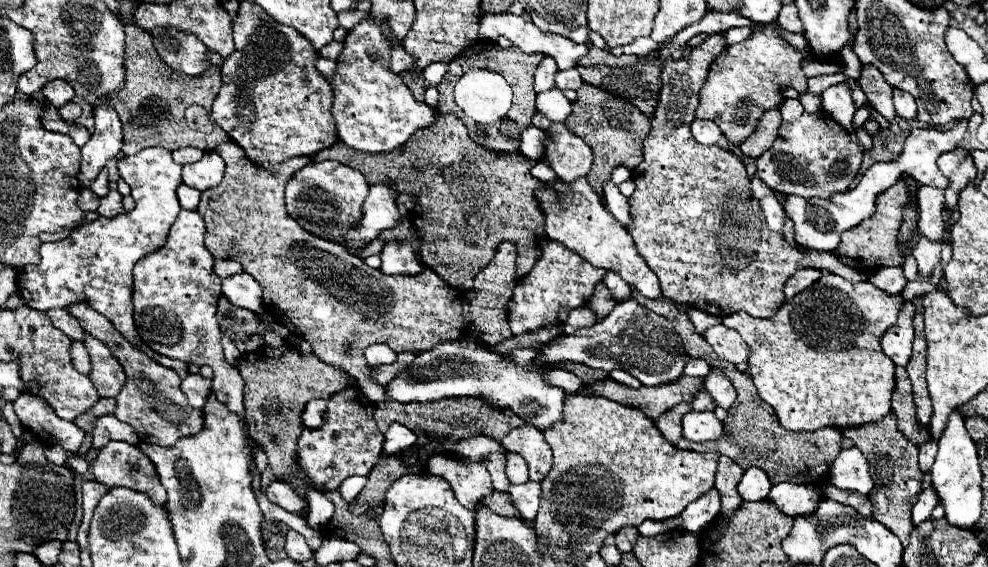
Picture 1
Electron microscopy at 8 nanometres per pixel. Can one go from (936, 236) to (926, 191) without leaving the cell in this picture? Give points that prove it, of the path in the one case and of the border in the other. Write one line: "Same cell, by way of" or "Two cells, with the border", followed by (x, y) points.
Same cell, by way of (934, 214)

